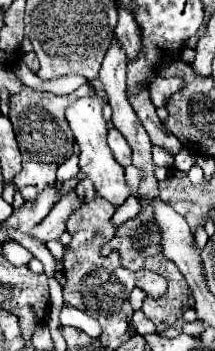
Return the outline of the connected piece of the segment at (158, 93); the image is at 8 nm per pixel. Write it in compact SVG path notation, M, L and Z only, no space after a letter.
M157 76L157 80L151 82L149 92L151 92L151 100L155 102L155 106L165 106L165 102L177 94L183 88L183 78L161 78Z

